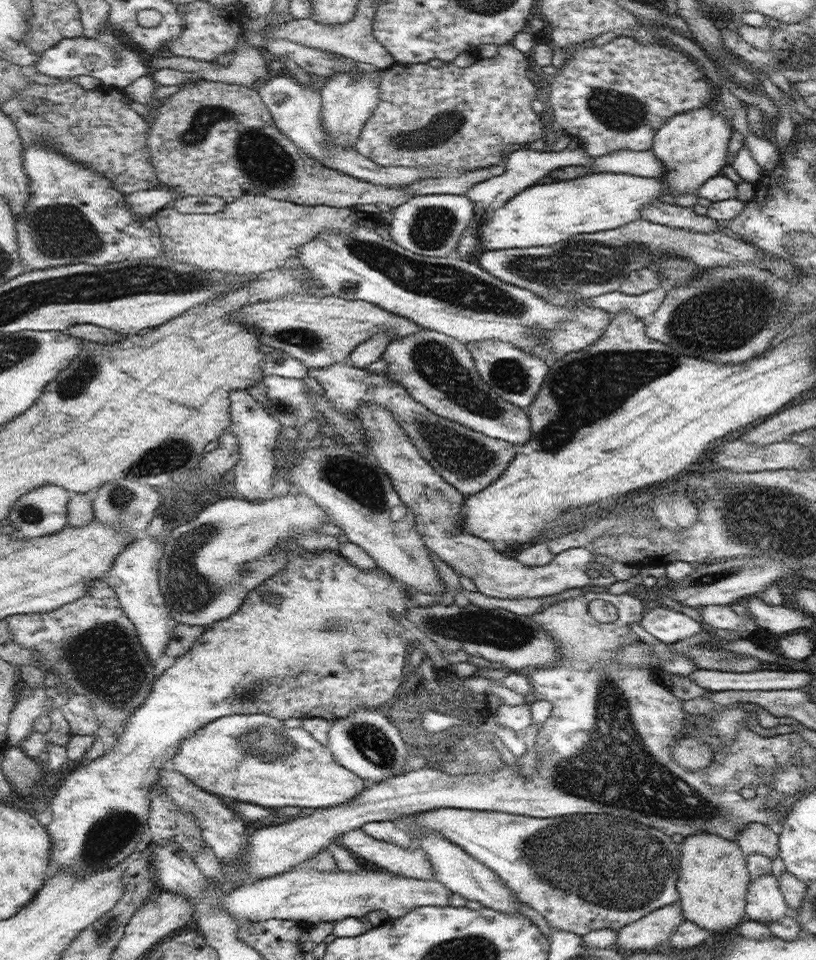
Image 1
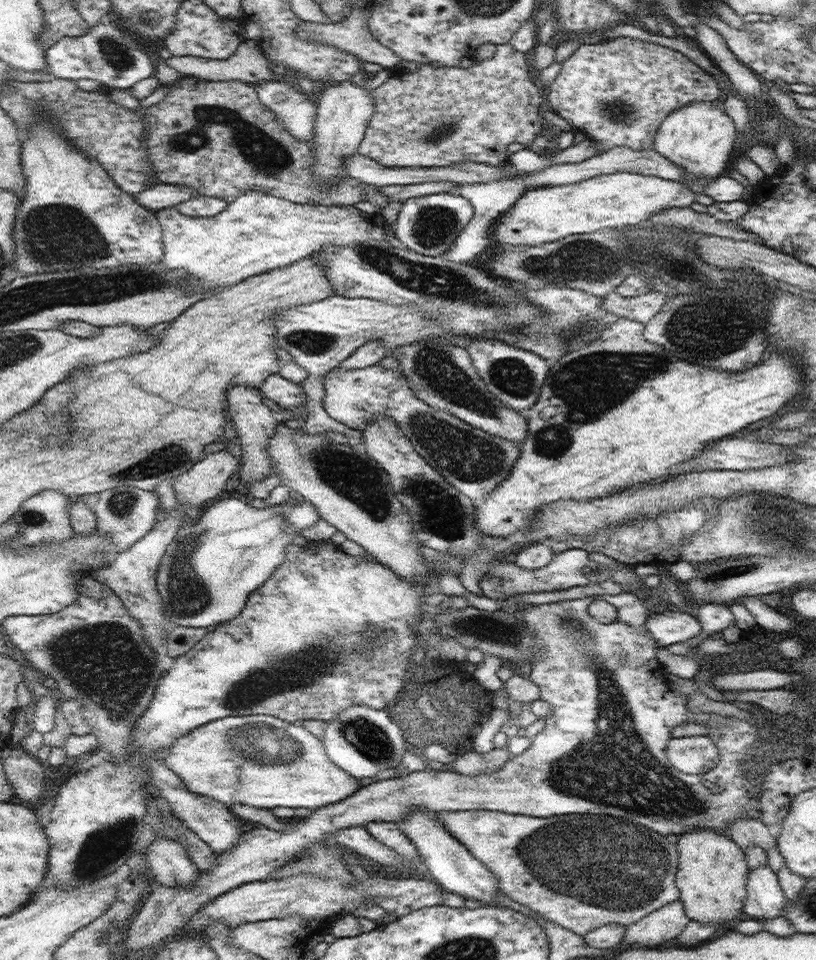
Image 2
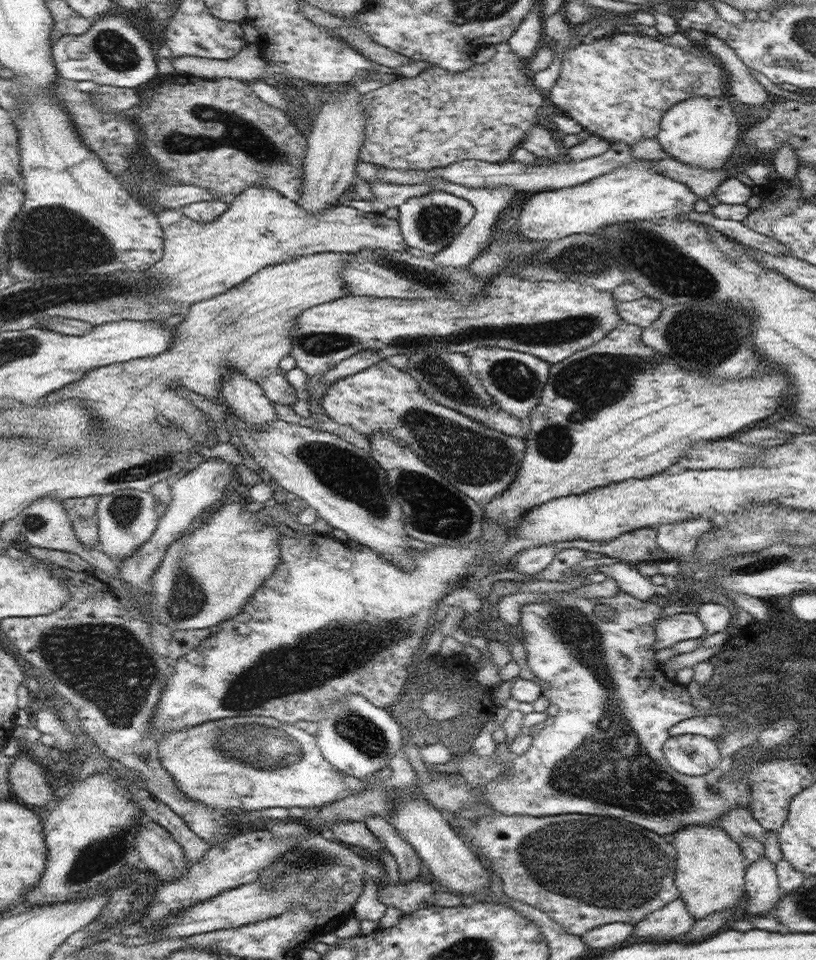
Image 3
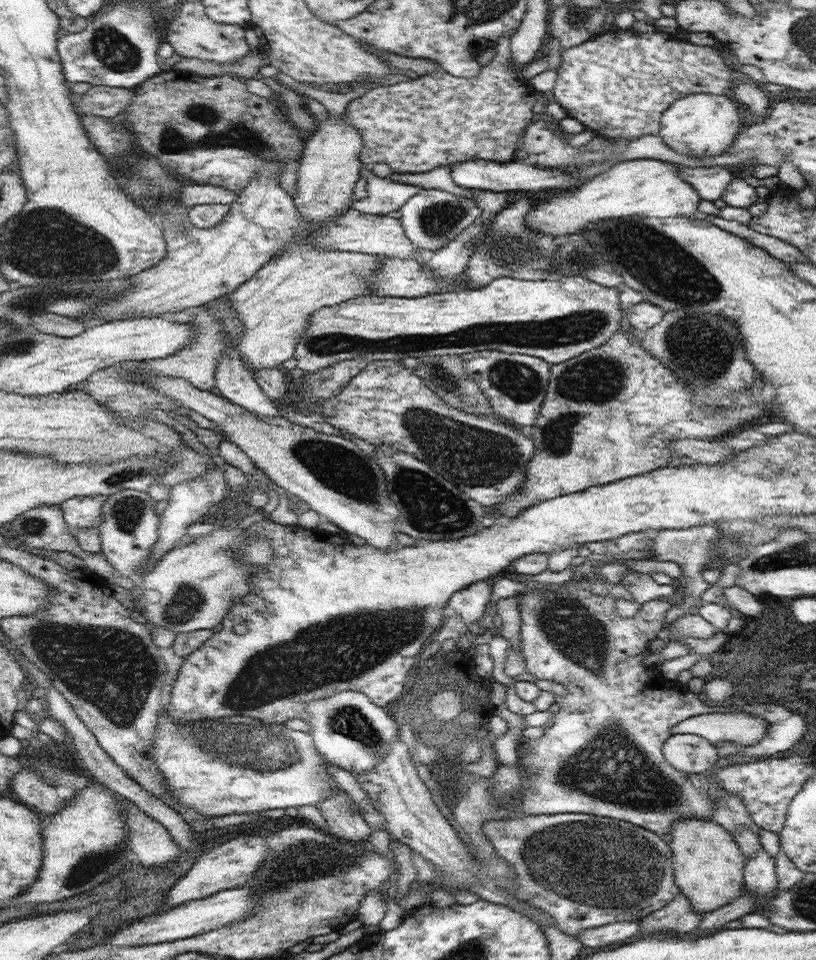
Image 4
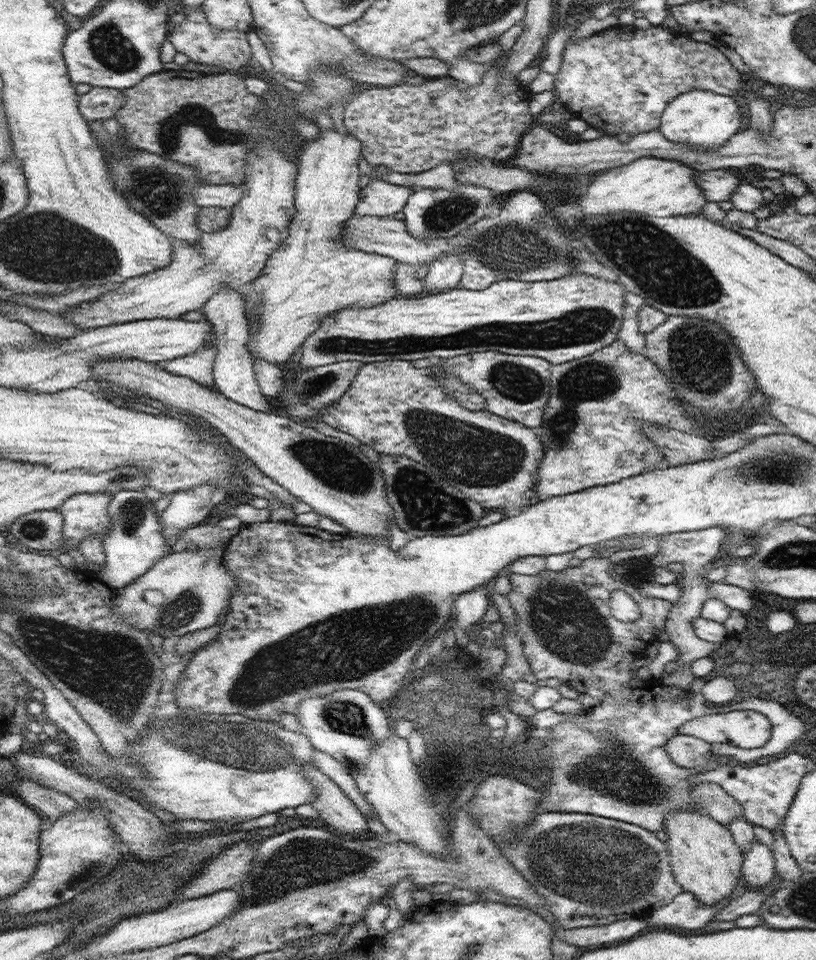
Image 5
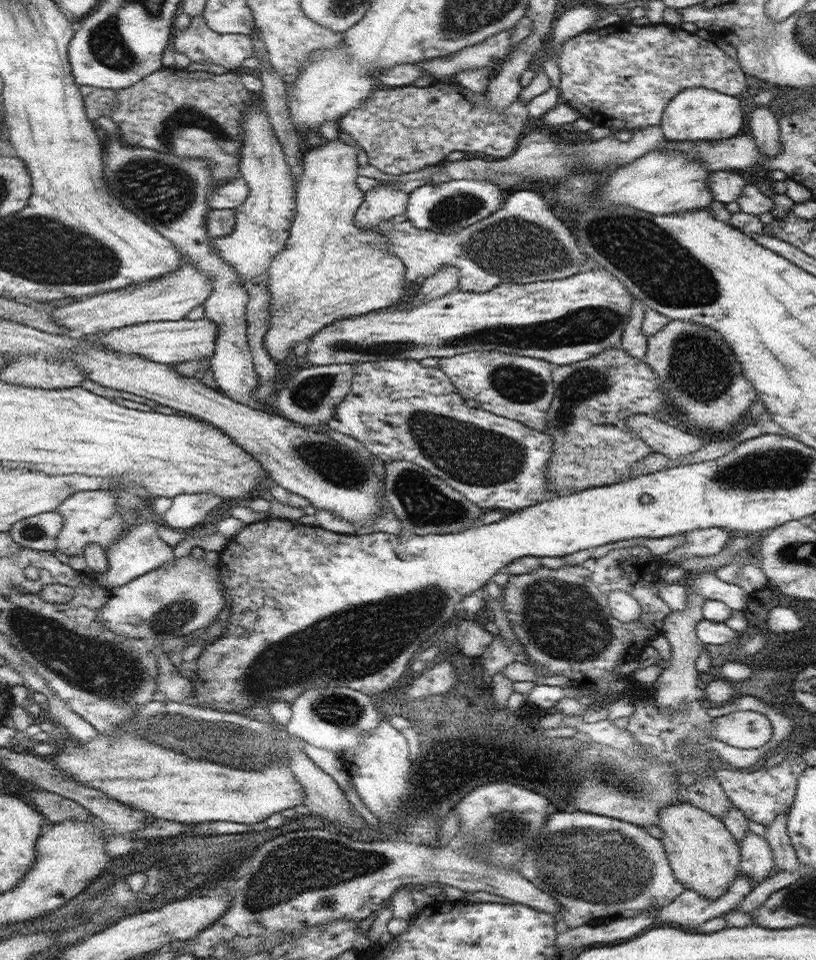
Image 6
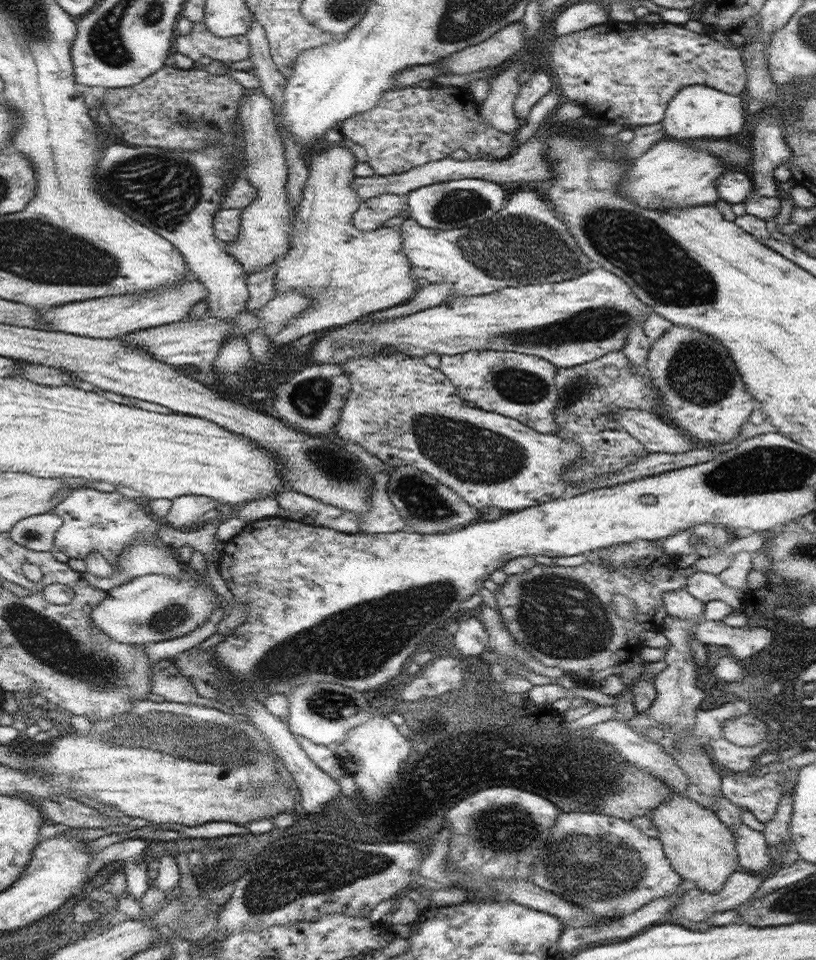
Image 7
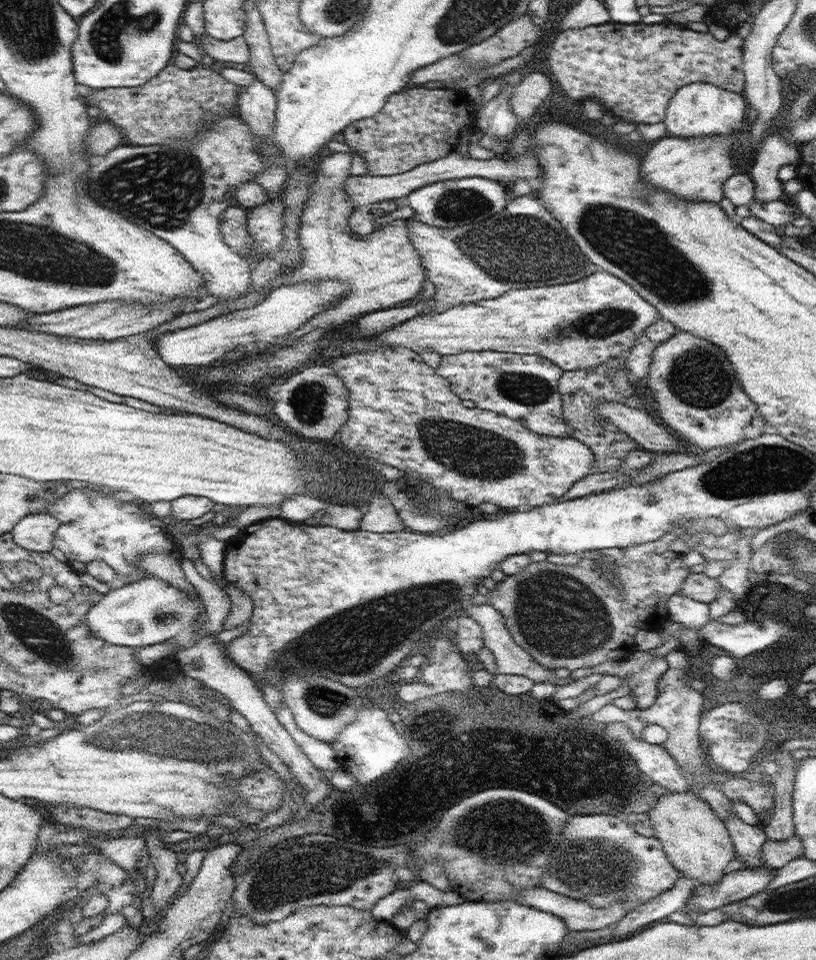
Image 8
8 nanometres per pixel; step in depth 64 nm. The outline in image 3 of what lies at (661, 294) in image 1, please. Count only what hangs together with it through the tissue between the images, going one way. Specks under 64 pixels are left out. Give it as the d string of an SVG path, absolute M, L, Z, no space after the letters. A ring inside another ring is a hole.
M647 295L630 302L615 301L621 321L639 326L642 330L652 325L659 318L660 312L664 310L659 300Z

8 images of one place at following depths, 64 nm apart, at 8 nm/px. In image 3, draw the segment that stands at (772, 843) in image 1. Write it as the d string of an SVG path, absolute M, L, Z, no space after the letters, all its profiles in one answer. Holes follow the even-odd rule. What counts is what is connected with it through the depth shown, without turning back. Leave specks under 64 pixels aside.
M749 808L728 810L719 824L733 839L740 844L745 836L753 836L762 844L768 837L766 830L753 816Z

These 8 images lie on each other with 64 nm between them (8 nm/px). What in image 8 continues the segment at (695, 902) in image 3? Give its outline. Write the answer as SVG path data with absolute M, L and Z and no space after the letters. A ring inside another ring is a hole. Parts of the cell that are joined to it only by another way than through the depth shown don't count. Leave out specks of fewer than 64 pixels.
M662 791L654 808L647 814L655 837L662 843L668 860L682 876L693 878L699 884L715 885L733 868L736 852L726 823L718 818L704 799L692 791Z

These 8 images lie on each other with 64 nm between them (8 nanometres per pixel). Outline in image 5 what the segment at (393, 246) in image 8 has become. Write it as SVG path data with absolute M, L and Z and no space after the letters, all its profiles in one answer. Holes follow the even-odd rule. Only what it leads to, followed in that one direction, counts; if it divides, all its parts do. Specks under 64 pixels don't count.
M330 129L330 131L320 133L321 137L316 141L303 141L299 148L299 155L297 163L297 178L295 179L295 217L290 223L288 236L285 241L270 255L270 258L266 261L265 267L262 272L253 280L253 283L247 290L241 291L243 297L246 299L246 318L248 318L248 324L250 325L249 339L247 342L248 350L251 352L251 357L256 359L264 359L271 363L286 362L294 354L294 350L298 346L302 346L304 341L320 328L324 317L328 317L331 312L338 312L343 308L349 306L359 306L360 308L370 308L377 304L382 304L385 300L396 298L400 296L397 288L395 287L395 274L396 267L399 261L395 261L394 258L390 258L381 254L369 253L360 250L356 247L347 247L341 240L343 239L343 228L347 225L350 217L355 214L355 208L358 201L361 200L360 189L358 182L361 174L359 173L359 160L361 159L361 142L355 137L349 134L342 135L338 133L336 129Z

